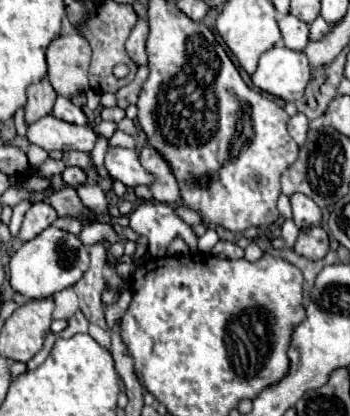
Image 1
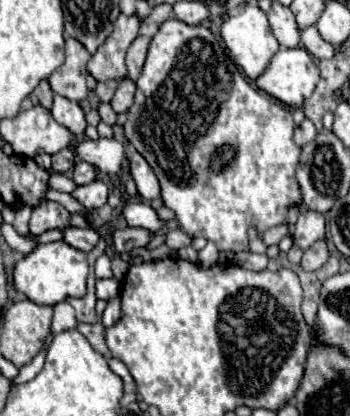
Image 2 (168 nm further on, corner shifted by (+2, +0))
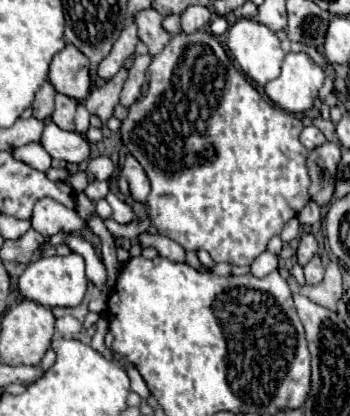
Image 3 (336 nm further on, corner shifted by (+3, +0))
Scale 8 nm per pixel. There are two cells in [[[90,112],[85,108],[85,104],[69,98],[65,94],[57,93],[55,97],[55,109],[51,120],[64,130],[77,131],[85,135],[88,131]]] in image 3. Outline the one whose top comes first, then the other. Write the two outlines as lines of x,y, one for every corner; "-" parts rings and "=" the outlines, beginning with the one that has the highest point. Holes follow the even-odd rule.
57,93
51,120
64,130
75,131
77,104
79,104
79,101
76,101
74,98
=
79,102
79,104
77,104
77,113
75,116
75,131
85,135
85,132
88,131
88,127
91,125
89,124
90,118
91,114
88,112
88,109
85,108
85,104

